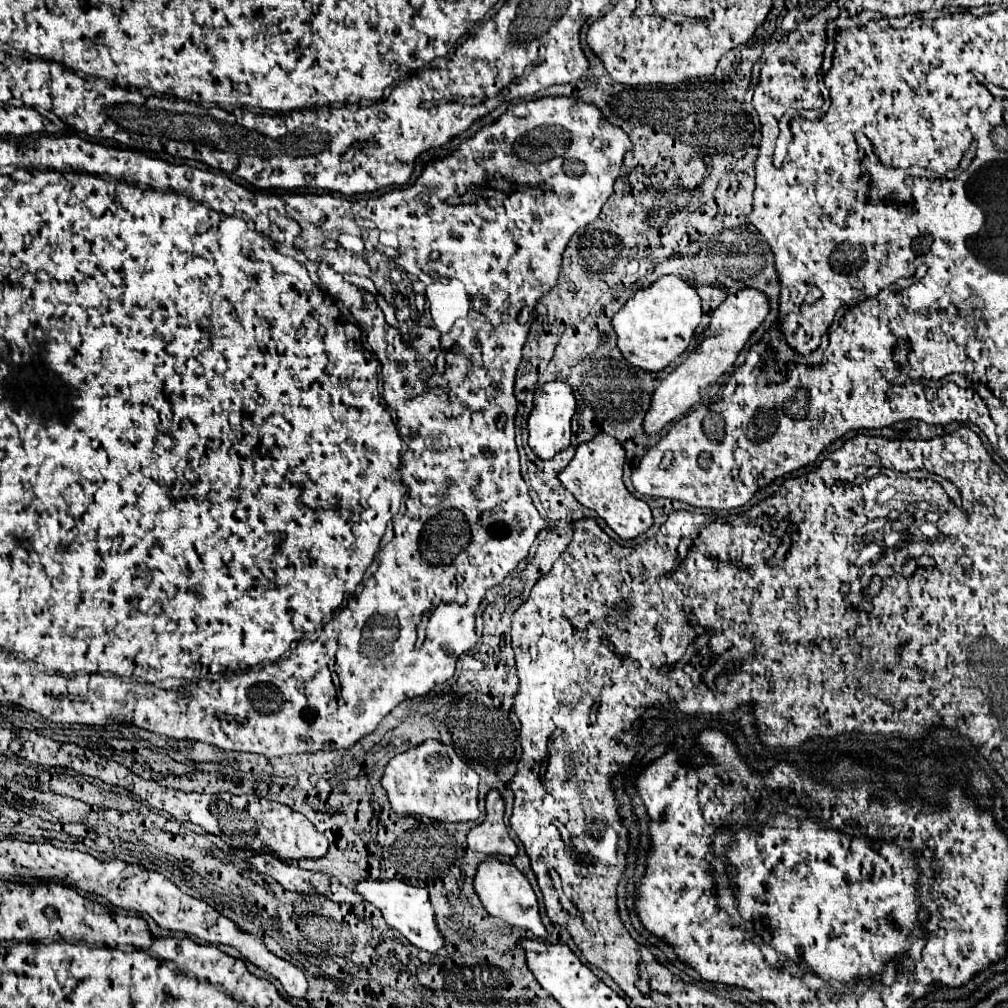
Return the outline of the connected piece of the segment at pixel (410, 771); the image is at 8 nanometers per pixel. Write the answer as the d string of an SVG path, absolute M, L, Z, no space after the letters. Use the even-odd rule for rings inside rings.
M438 740L396 754L384 770L382 786L388 792L392 810L398 814L424 814L438 822L468 822L478 818L478 774L466 764L452 746Z

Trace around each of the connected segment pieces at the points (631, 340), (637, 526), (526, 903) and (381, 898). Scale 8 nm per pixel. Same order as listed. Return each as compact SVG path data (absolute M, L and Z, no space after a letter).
M662 276L652 286L638 290L628 300L622 306L622 310L614 314L612 326L618 336L618 348L630 364L634 364L642 370L648 370L648 372L660 372L688 348L688 344L694 336L694 330L700 324L700 318L702 318L702 300L700 300L698 292L678 276Z
M596 434L592 440L578 444L574 458L558 478L580 504L596 510L596 514L604 518L604 522L620 538L632 540L644 534L652 526L652 512L644 500L638 500L636 496L632 496L624 486L624 480L622 480L624 464L626 464L626 450L622 448L622 444L606 434Z
M484 860L478 866L476 878L474 878L474 890L480 896L484 908L496 916L502 918L504 922L508 922L510 926L518 926L524 928L528 932L532 932L536 938L540 940L548 940L548 930L542 924L540 918L540 910L538 910L538 900L536 894L530 886L530 882L526 880L526 876L522 872L518 872L518 868L514 864L508 862L500 862L500 860Z
M362 880L362 882L358 882L356 892L362 894L364 900L374 904L382 912L384 920L392 928L396 928L410 944L414 944L426 952L438 952L440 948L444 948L444 938L438 930L428 892L424 888L410 886L402 880Z

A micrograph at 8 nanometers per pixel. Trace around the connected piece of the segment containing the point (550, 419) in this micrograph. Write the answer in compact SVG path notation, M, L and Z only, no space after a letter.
M562 380L546 382L542 388L534 392L534 408L528 418L528 446L542 460L554 458L558 452L568 448L570 444L570 420L576 412L576 398L570 384Z

